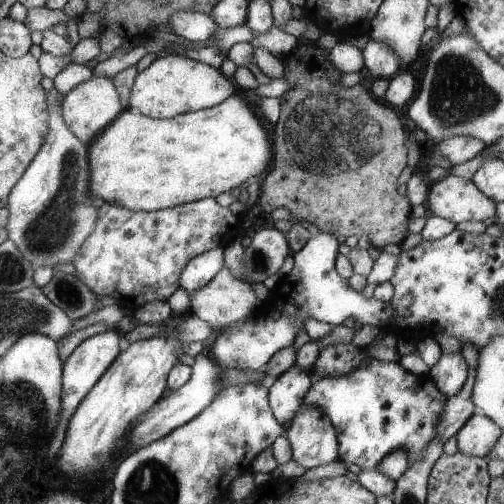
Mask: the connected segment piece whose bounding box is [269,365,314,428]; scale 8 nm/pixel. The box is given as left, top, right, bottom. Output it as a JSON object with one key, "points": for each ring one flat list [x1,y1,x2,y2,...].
{"points":[[297,365,281,374,270,389,270,404,276,420,285,428,305,403,305,396,313,383,311,374]]}

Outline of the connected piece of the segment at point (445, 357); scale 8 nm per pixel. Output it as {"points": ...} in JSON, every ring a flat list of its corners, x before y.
{"points":[[462,351,451,353,442,353,438,363,429,372,446,397,456,396,472,373]]}

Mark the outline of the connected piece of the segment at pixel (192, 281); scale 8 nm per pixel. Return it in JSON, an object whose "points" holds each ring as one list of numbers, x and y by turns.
{"points":[[213,248,192,259,180,275,180,287,189,293,204,288,224,265,225,248]]}

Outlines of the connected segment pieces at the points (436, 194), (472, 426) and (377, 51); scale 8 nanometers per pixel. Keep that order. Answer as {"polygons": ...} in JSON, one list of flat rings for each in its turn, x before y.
{"polygons":[[[448,175,429,189,429,213,451,220,455,225,467,220,482,222,498,216,495,200,490,200,472,179]],[[475,412,455,434,458,452,484,459,502,436,502,431,494,420]],[[371,38,363,50,363,57,365,69,374,78,391,78,401,70,400,56,384,41]]]}

